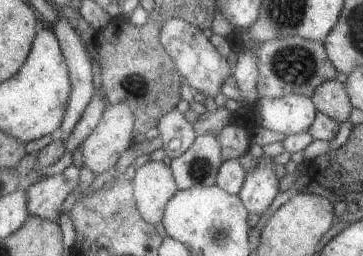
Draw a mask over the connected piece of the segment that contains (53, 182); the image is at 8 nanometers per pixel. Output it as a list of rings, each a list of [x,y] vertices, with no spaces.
[[[71,165],[58,175],[40,176],[34,184],[27,183],[30,214],[57,221],[59,209],[66,205],[67,196],[77,188],[79,178],[81,170]]]

